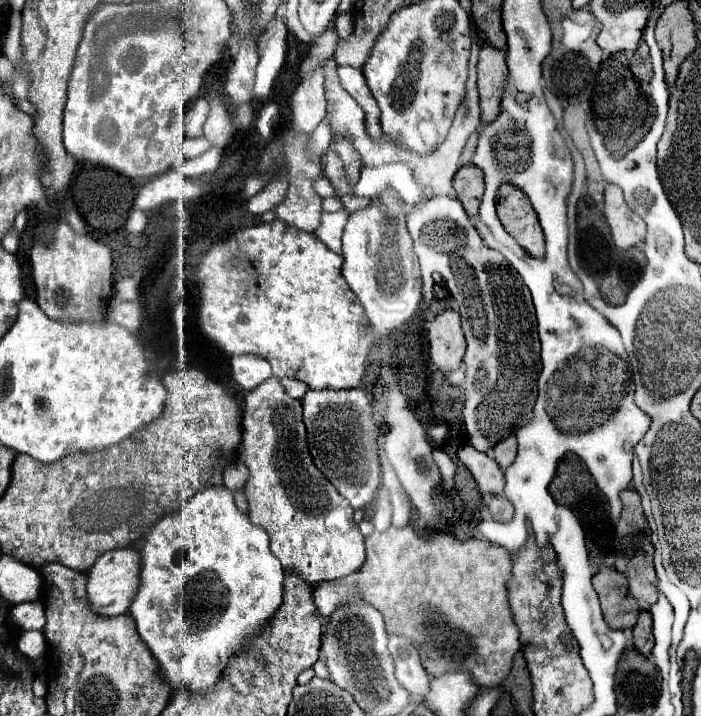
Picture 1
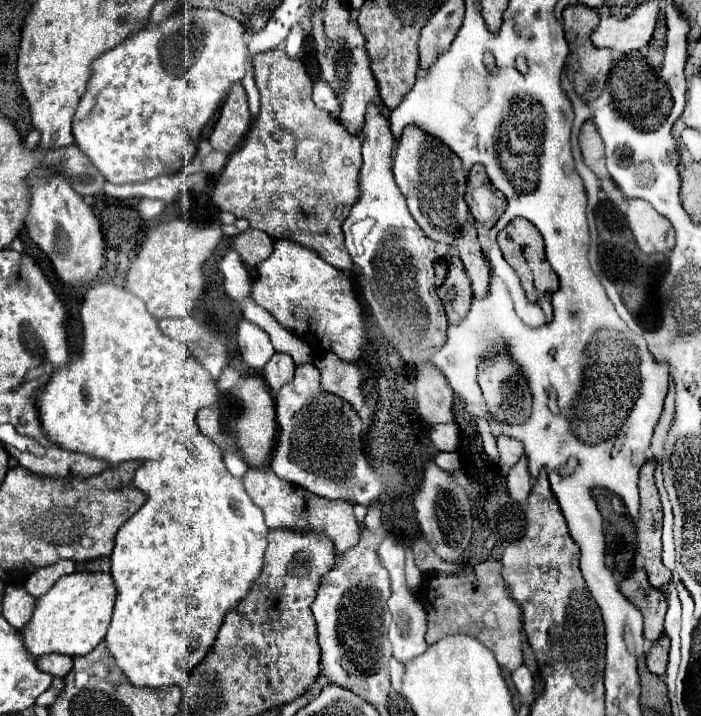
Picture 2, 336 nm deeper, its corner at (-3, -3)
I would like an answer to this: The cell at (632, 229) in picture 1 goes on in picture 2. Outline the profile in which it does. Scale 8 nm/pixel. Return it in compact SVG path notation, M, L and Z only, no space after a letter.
M628 200L626 218L638 248L646 254L668 252L674 246L674 230L646 200Z

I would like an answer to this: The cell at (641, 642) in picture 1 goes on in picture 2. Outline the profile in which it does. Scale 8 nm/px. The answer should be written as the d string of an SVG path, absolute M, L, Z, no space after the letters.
M662 634L650 648L650 652L646 654L646 664L648 670L656 676L666 672L666 664L668 664L668 648L670 648L670 640L666 634Z

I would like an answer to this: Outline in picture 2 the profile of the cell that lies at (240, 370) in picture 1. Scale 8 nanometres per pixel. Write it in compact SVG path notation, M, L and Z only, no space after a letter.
M240 320L236 342L242 360L254 370L262 370L264 364L274 356L274 348L270 344L268 334L248 320Z

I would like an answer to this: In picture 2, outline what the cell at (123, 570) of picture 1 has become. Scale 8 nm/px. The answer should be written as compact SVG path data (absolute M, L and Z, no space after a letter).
M74 572L62 576L52 590L36 600L36 610L32 620L24 626L22 638L28 644L30 654L36 658L40 654L66 654L66 656L84 656L98 642L104 640L112 608L116 600L116 586L110 574L106 572Z

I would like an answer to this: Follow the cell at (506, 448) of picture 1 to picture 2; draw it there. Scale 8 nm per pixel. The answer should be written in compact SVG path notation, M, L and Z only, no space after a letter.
M498 436L498 452L500 452L500 462L510 468L522 458L524 446L518 440L514 440L514 438Z

